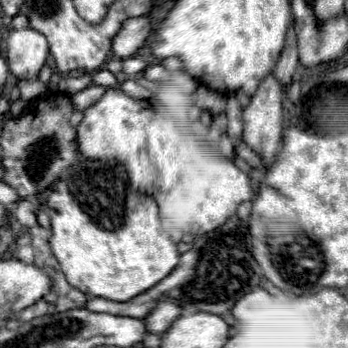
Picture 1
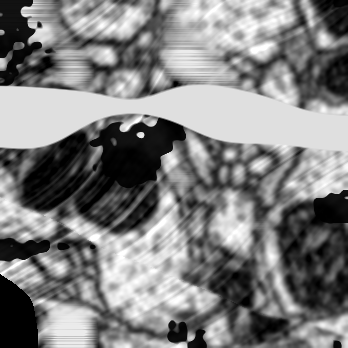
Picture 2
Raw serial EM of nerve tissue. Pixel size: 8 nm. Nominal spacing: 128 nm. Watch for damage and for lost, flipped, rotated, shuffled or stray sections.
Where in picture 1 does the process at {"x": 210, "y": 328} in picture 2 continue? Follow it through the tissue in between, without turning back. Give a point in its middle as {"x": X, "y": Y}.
{"x": 161, "y": 319}

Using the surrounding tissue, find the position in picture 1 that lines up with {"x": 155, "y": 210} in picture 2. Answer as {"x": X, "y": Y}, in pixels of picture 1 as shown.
{"x": 128, "y": 220}

